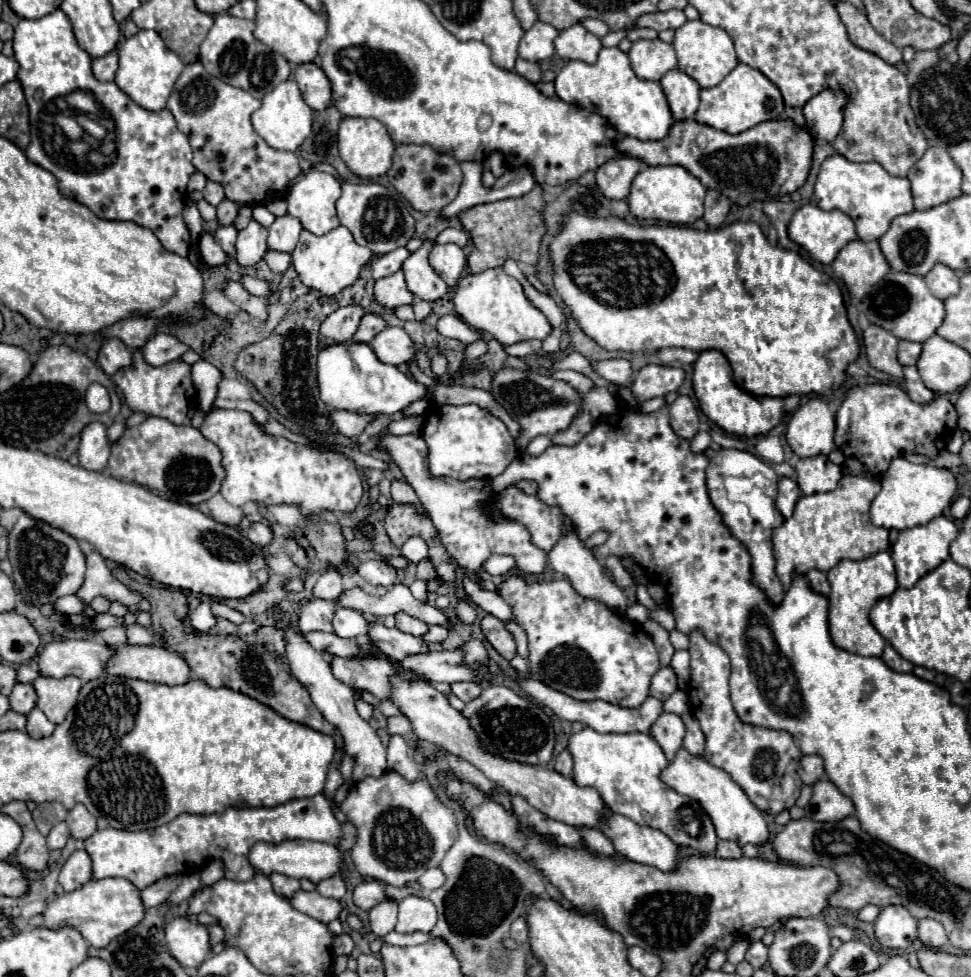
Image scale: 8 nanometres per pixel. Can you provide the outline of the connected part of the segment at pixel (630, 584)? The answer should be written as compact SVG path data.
M608 556L606 558L606 566L610 570L610 574L614 576L616 584L622 588L622 592L626 594L626 598L630 600L630 604L636 602L636 584L632 580L632 576L626 572L626 568L622 566L622 562L616 556Z

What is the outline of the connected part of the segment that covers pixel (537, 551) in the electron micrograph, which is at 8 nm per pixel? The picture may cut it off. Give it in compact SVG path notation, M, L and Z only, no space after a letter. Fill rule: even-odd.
M388 434L380 444L378 448L386 454L390 454L390 458L398 464L398 468L402 470L404 478L410 482L410 486L414 488L414 492L418 494L418 500L420 504L424 506L428 518L432 520L434 528L438 530L438 536L446 548L446 552L458 562L460 568L464 568L466 572L480 572L484 562L488 560L488 556L492 554L510 554L514 556L516 560L516 570L520 574L532 574L532 576L538 576L542 574L546 568L548 568L548 554L542 550L542 548L536 548L532 542L530 542L530 532L528 528L524 528L520 522L514 522L514 520L508 520L508 518L500 518L496 520L492 516L492 504L496 500L496 492L492 490L492 484L490 480L484 480L484 478L472 478L472 480L456 480L456 478L436 478L428 472L428 448L426 448L426 442L420 434L408 434L408 436L392 436Z

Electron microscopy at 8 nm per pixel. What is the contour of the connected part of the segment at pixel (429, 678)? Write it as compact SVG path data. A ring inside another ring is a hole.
M368 650L370 658L386 658L394 664L400 664L404 670L420 676L426 682L480 682L480 678L462 664L460 650L442 650L442 652L426 652L420 656L406 656L404 660L392 660L382 652Z

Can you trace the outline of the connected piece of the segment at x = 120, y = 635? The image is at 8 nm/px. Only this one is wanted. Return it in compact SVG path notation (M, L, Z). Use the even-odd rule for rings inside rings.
M116 626L116 628L106 628L106 630L100 630L98 632L98 638L102 638L108 646L122 646L126 644L126 628L122 626Z

